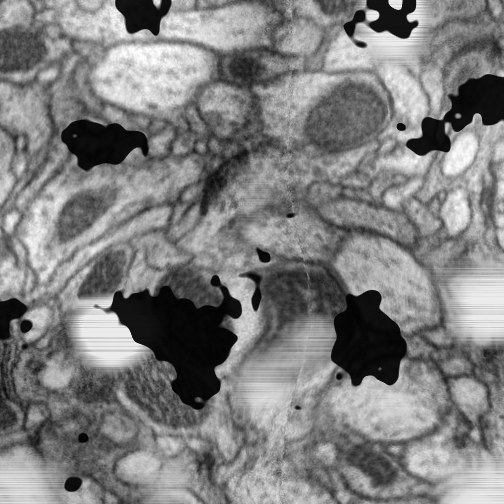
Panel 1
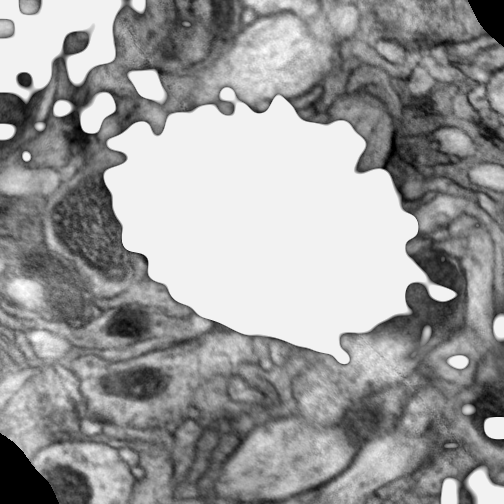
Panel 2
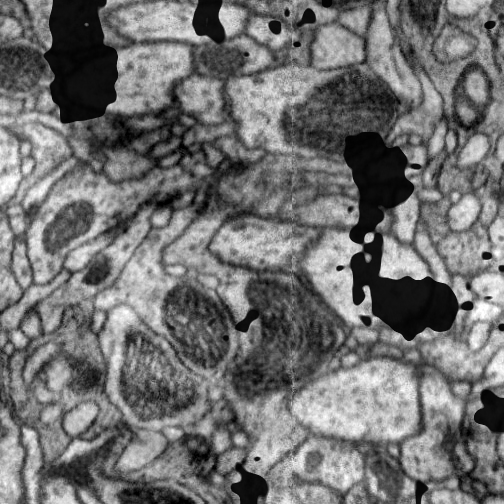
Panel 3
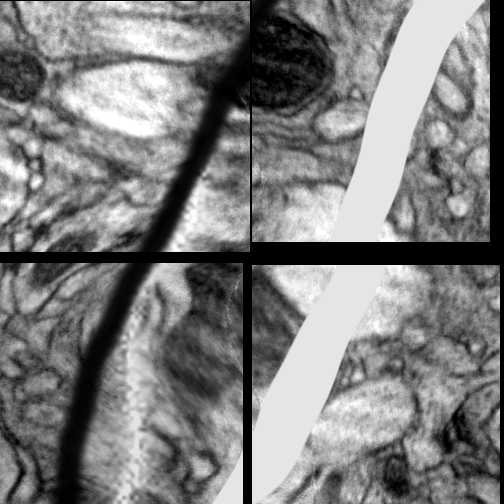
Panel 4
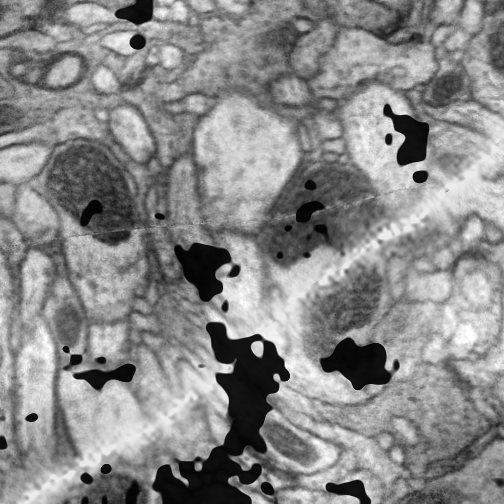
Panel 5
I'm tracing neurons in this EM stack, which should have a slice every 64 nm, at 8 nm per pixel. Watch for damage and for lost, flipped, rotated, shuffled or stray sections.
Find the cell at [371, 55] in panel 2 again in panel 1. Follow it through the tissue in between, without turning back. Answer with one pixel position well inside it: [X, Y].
[458, 365]

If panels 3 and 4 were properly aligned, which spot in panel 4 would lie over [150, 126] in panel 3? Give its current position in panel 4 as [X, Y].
[176, 151]

